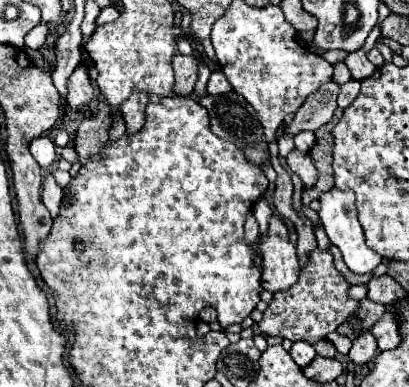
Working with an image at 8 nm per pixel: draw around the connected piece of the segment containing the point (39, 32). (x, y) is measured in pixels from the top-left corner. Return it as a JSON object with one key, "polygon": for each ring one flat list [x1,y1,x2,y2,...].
{"polygon":[[40,23,40,25,37,25,37,27,34,27,28,34,26,34,24,38,24,45,26,47,38,50,45,43,47,34,46,26,44,24,42,25,42,23]]}

